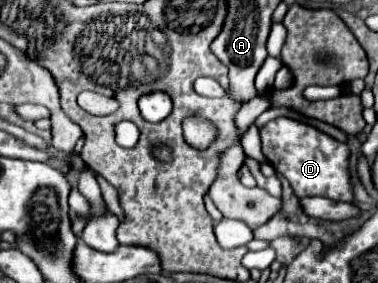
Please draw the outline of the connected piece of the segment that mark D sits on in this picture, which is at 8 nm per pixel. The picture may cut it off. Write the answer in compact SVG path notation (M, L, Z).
M290 118L272 120L262 128L260 138L268 162L290 182L297 197L326 196L340 202L354 202L354 184L348 166L350 148L346 144Z

